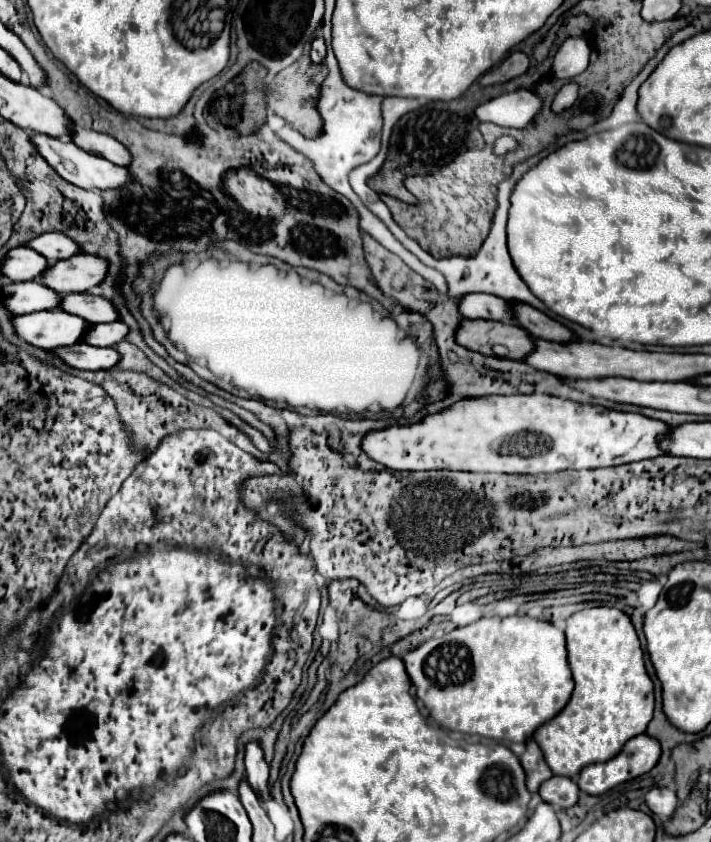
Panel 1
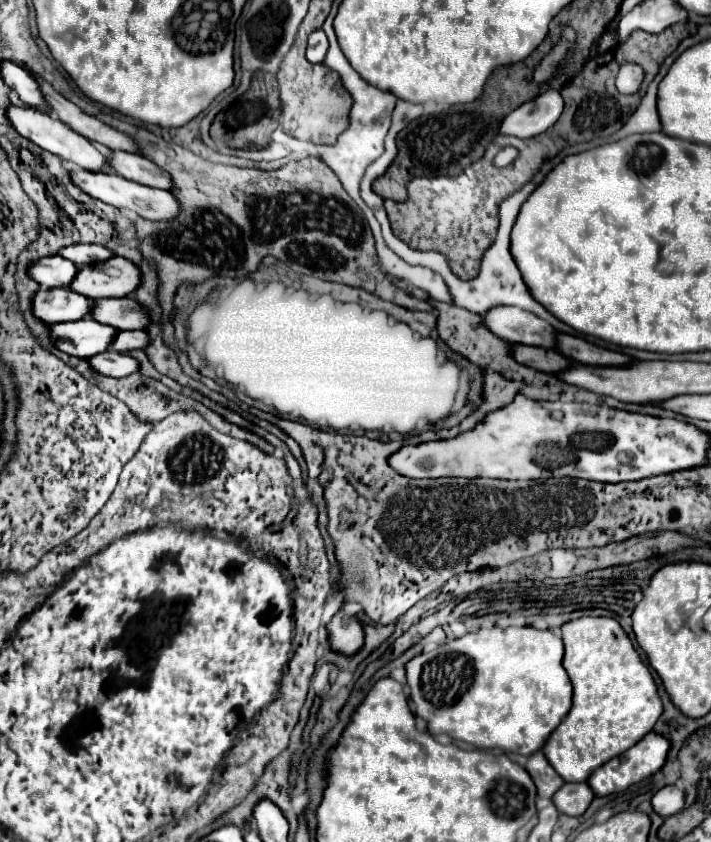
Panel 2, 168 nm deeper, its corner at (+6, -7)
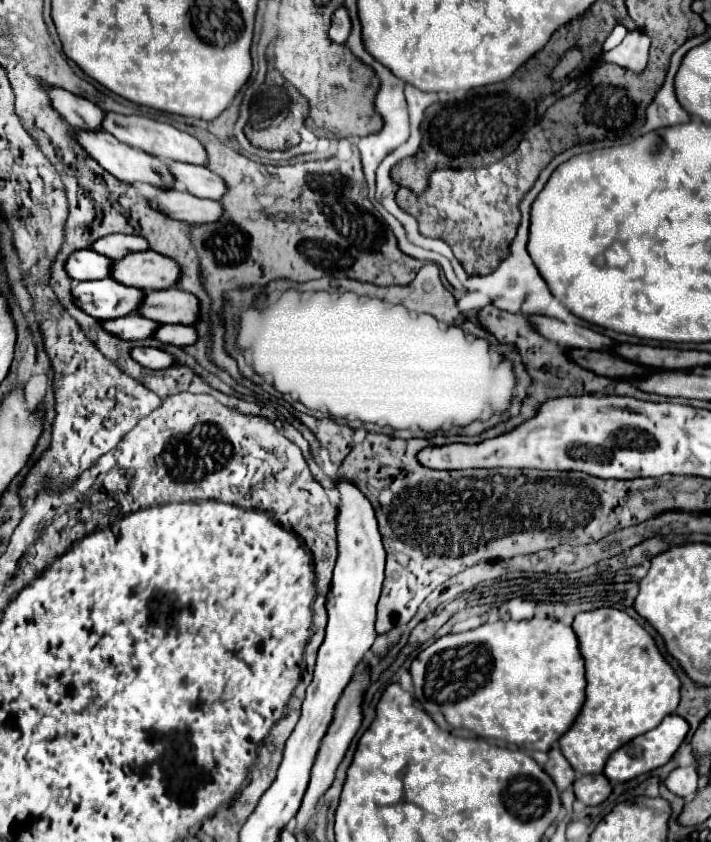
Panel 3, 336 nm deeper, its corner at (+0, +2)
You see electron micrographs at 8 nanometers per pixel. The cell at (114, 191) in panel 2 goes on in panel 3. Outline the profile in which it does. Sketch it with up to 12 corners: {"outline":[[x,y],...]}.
{"outline":[[183,190],[159,192],[153,208],[189,224],[217,222],[221,202]]}

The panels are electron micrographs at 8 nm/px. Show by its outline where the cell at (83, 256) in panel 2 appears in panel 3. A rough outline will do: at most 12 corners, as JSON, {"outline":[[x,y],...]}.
{"outline":[[135,234],[103,236],[91,246],[113,260],[143,252],[149,242]]}

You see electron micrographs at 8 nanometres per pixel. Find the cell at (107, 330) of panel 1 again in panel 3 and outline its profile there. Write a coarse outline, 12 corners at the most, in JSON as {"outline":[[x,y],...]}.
{"outline":[[165,324],[157,340],[165,344],[191,346],[199,334],[193,326]]}

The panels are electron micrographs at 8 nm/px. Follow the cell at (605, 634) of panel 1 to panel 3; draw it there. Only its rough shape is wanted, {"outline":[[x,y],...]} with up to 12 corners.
{"outline":[[617,608],[573,630],[587,700],[559,746],[601,774],[677,710],[681,680]]}

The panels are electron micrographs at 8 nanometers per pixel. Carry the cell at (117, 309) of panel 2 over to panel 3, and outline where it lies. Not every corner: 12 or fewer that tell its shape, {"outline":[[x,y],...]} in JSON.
{"outline":[[169,288],[149,292],[139,314],[159,324],[193,326],[199,300]]}

